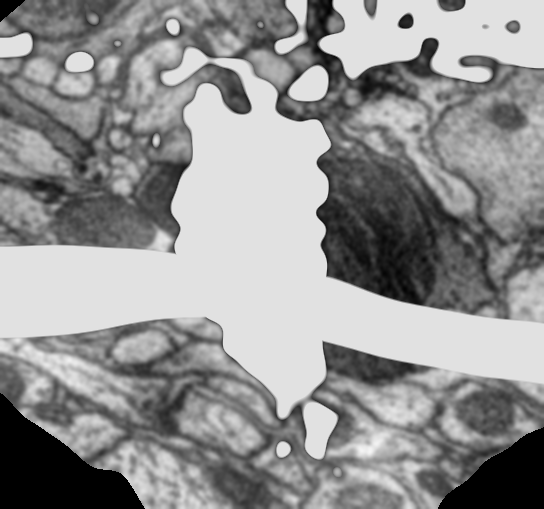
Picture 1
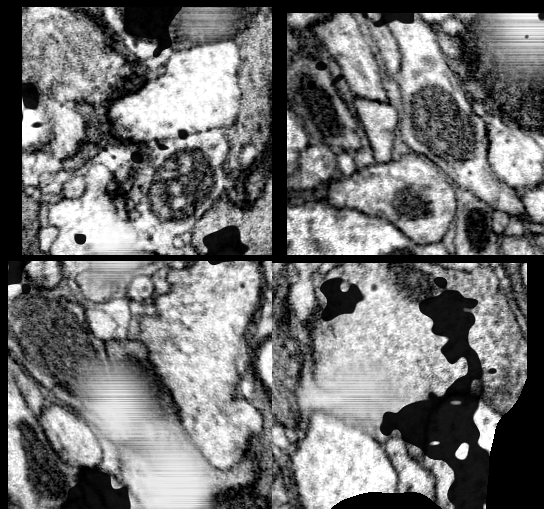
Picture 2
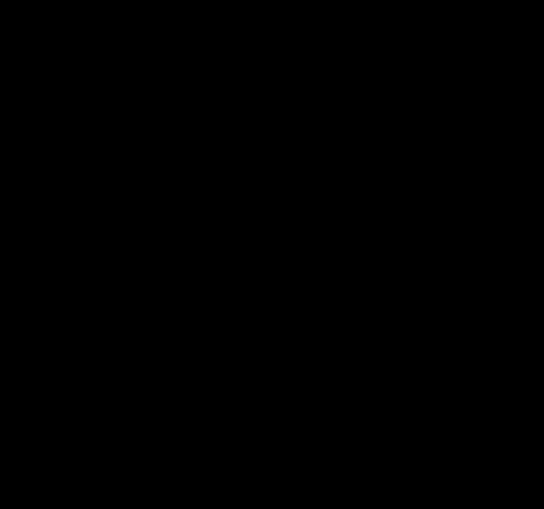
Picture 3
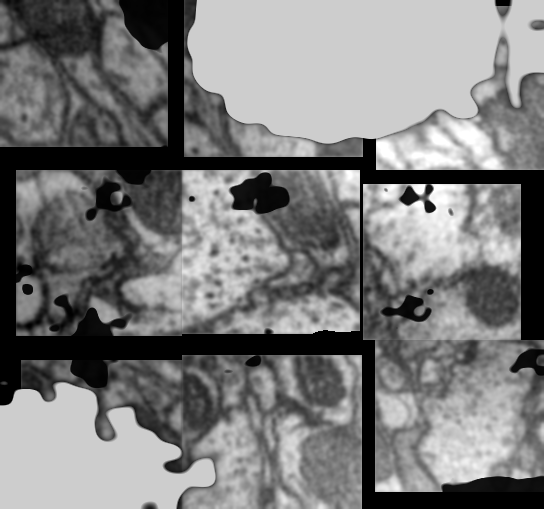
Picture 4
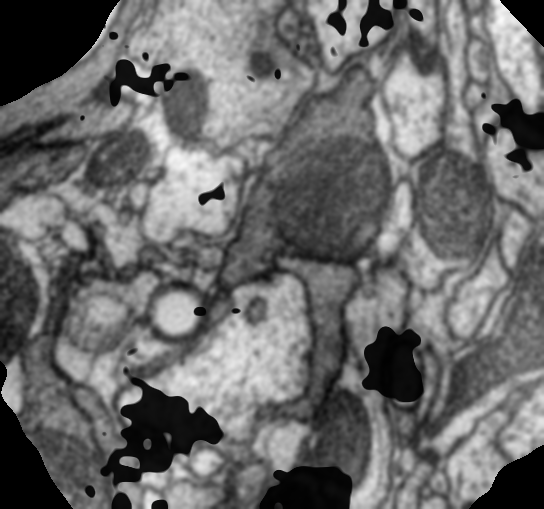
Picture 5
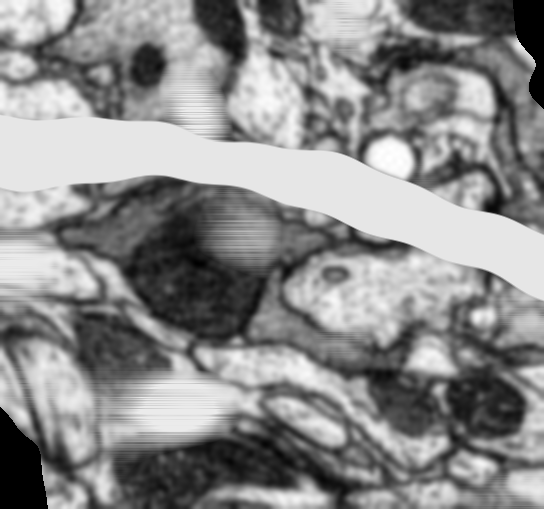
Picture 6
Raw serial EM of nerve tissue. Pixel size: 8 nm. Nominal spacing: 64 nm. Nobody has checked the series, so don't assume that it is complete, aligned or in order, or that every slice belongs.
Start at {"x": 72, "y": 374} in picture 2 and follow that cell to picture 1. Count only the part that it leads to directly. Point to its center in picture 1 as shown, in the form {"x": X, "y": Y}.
{"x": 92, "y": 226}

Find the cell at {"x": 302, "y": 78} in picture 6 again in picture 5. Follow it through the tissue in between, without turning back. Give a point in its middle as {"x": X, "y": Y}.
{"x": 138, "y": 196}

